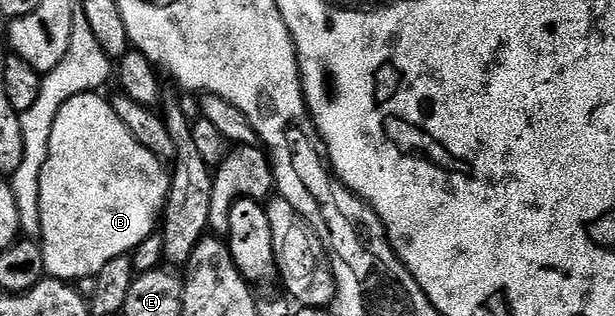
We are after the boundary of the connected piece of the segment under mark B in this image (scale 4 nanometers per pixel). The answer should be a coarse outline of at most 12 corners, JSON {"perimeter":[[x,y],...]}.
{"perimeter":[[101,93],[71,97],[39,177],[45,275],[158,230],[170,172]]}

